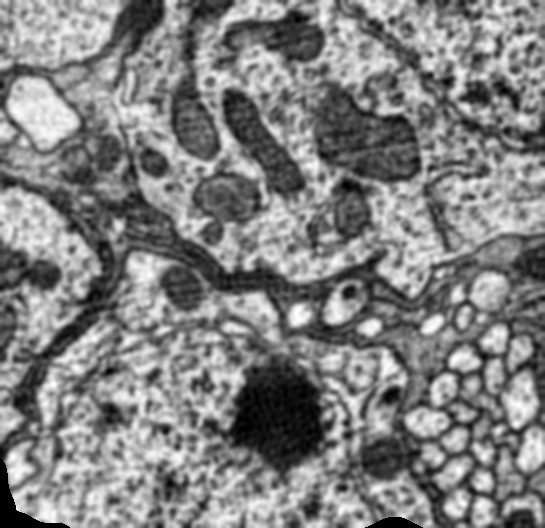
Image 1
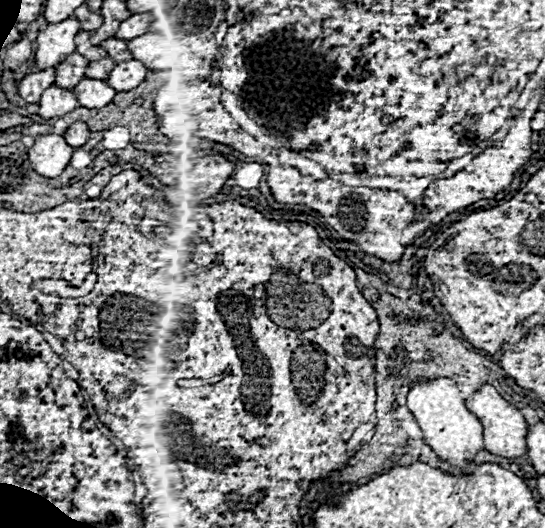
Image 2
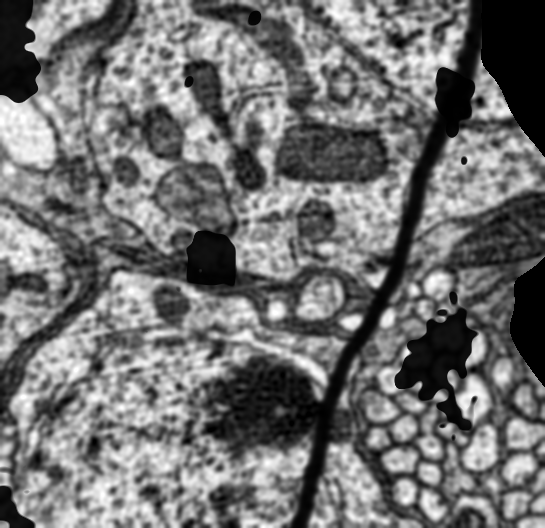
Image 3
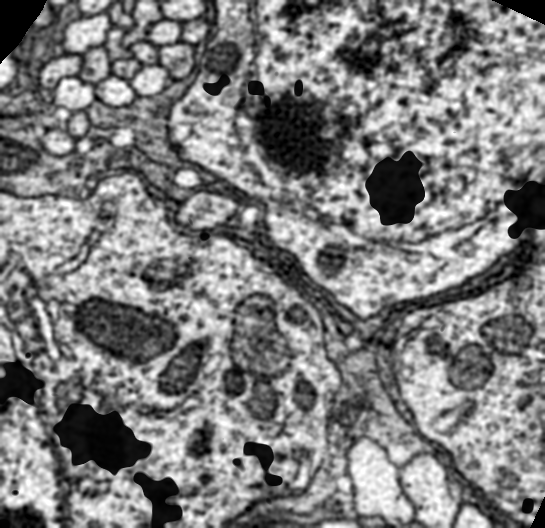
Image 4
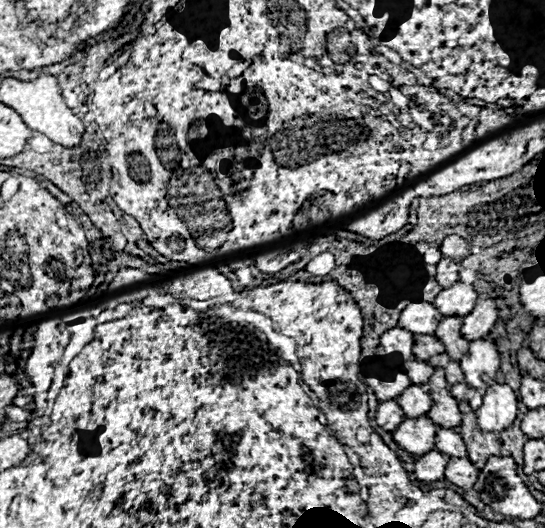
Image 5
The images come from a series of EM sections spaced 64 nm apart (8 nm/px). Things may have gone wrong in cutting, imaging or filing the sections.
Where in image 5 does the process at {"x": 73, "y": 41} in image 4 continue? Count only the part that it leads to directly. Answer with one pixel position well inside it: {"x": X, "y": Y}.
{"x": 479, "y": 368}

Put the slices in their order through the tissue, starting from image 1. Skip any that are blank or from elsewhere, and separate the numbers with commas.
1, 2, 3, 4, 5

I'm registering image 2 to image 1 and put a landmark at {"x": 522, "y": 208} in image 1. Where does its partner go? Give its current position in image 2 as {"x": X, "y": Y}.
{"x": 7, "y": 239}

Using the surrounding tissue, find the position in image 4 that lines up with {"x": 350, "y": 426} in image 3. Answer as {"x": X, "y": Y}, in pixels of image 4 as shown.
{"x": 207, "y": 51}

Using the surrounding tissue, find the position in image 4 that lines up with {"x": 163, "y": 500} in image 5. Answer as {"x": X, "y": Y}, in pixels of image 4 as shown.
{"x": 446, "y": 41}

